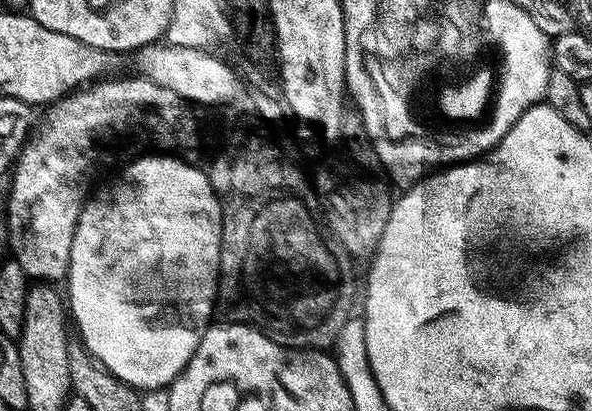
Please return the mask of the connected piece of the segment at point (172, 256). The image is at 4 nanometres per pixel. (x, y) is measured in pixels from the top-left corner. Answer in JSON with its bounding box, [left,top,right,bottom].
[66,160,222,392]

